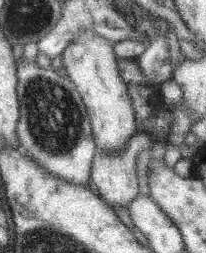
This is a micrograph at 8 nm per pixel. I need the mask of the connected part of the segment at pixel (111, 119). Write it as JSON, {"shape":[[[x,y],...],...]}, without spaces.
{"shape":[[[81,30],[81,34],[69,44],[62,55],[62,64],[67,76],[77,85],[92,116],[92,127],[99,151],[124,151],[129,139],[139,130],[133,97],[128,82],[121,76],[120,58],[115,44],[93,30]]]}

